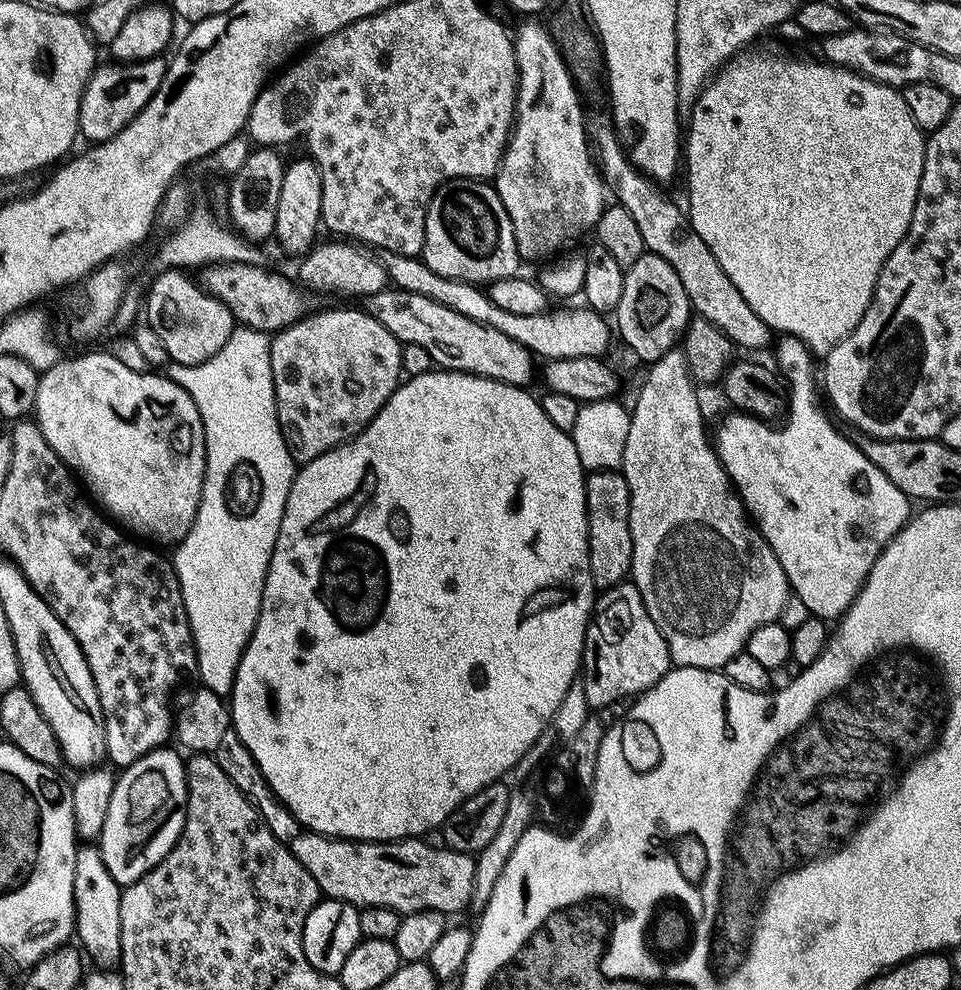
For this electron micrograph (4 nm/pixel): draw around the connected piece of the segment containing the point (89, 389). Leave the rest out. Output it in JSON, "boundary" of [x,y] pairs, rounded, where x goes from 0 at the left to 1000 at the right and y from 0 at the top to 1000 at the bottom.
{"boundary":[[[108,354],[108,356],[87,356],[84,360],[73,361],[72,364],[71,361],[63,362],[56,370],[49,372],[43,379],[42,389],[40,390],[40,402],[35,413],[35,423],[37,429],[44,434],[48,446],[52,446],[56,459],[60,459],[63,467],[82,478],[85,485],[85,480],[87,480],[88,486],[86,485],[86,488],[89,493],[89,488],[92,488],[93,494],[91,493],[91,496],[94,498],[95,504],[122,530],[128,531],[134,538],[140,539],[151,546],[161,547],[163,551],[176,549],[176,552],[182,552],[194,543],[194,539],[206,519],[206,511],[210,503],[210,495],[212,494],[214,446],[212,445],[210,422],[206,418],[206,409],[202,406],[202,402],[198,402],[198,398],[188,388],[183,387],[182,383],[175,381],[174,384],[173,381],[166,379],[171,378],[163,378],[158,374],[152,376],[135,374],[129,367],[123,366],[123,362],[119,362],[116,355],[112,354]]]}

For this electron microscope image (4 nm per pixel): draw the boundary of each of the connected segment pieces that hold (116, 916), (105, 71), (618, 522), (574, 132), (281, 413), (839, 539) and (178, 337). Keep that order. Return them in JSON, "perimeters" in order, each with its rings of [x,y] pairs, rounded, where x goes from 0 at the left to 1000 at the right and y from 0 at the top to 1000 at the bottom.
{"perimeters":[[[[80,856],[77,867],[77,915],[79,916],[78,948],[101,979],[117,980],[124,975],[127,964],[125,951],[125,902],[127,894],[114,887],[103,856]]],[[[170,56],[158,57],[155,61],[116,64],[101,68],[85,95],[82,136],[86,140],[88,137],[92,143],[107,143],[126,133],[150,110],[152,103],[160,99],[176,66]]],[[[613,476],[608,486],[610,495],[610,511],[612,512],[612,563],[614,564],[614,580],[616,588],[621,595],[638,594],[641,590],[648,590],[655,585],[658,576],[658,544],[656,543],[656,491],[651,491],[651,483],[648,476]]],[[[558,22],[545,23],[549,24],[535,32],[537,66],[541,76],[541,82],[537,84],[537,121],[533,125],[529,145],[524,148],[520,170],[514,179],[514,189],[518,200],[522,200],[522,208],[527,208],[527,216],[531,216],[531,224],[535,228],[535,244],[539,248],[542,264],[566,265],[590,252],[587,249],[594,242],[601,241],[607,234],[615,235],[619,231],[631,209],[631,186],[618,167],[618,158],[614,153],[610,117],[608,121],[608,113],[604,110],[605,94],[589,76],[589,62],[580,41],[564,25],[554,24]]],[[[345,311],[342,315],[329,315],[326,319],[324,317],[317,318],[309,323],[307,327],[303,327],[301,331],[296,331],[286,336],[282,340],[282,345],[281,374],[285,382],[285,402],[287,403],[289,430],[293,434],[293,442],[302,455],[304,464],[312,471],[322,469],[327,463],[339,459],[339,455],[350,453],[353,448],[359,448],[361,444],[371,440],[393,418],[393,414],[398,414],[398,410],[404,405],[406,398],[418,384],[416,375],[416,354],[418,348],[416,344],[410,341],[410,337],[406,337],[406,333],[402,333],[402,329],[398,329],[398,325],[393,325],[388,319],[383,318],[382,314],[376,312],[374,315],[370,311]]],[[[817,338],[813,343],[816,344],[812,348],[810,348],[811,346],[806,348],[806,352],[809,351],[809,369],[806,368],[806,371],[810,373],[811,379],[818,385],[819,417],[815,421],[814,427],[811,430],[804,430],[800,425],[791,424],[787,420],[761,418],[762,420],[755,421],[746,430],[745,440],[743,436],[743,452],[745,462],[751,467],[753,474],[758,476],[758,481],[762,485],[763,494],[765,494],[770,504],[774,507],[774,512],[777,520],[780,522],[781,528],[789,534],[790,540],[795,542],[796,549],[800,549],[805,556],[805,560],[810,564],[810,568],[820,585],[821,595],[823,595],[828,604],[834,605],[838,609],[844,621],[851,622],[858,628],[866,628],[877,622],[886,610],[890,608],[891,602],[894,600],[896,594],[899,593],[899,589],[903,587],[903,581],[909,572],[909,568],[920,559],[920,553],[928,548],[928,544],[945,528],[947,524],[947,516],[945,517],[947,504],[934,491],[926,487],[926,483],[909,467],[905,467],[901,463],[901,459],[897,457],[891,446],[887,444],[882,445],[872,433],[866,432],[861,418],[853,413],[853,402],[855,406],[855,400],[851,395],[850,381],[849,384],[845,381],[845,360],[841,357],[843,355],[842,348],[835,346],[829,339]]],[[[171,273],[166,280],[152,291],[152,326],[165,338],[165,343],[173,349],[173,358],[180,369],[209,368],[239,341],[243,324],[239,313],[230,303],[220,299],[195,274]]]]}

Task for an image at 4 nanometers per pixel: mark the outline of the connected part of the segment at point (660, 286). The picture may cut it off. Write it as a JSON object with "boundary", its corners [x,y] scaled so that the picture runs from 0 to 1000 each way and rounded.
{"boundary":[[[671,254],[670,259],[650,274],[647,305],[643,305],[639,316],[639,331],[642,336],[645,334],[655,354],[671,368],[677,368],[689,358],[700,355],[709,346],[721,319],[714,292],[693,261],[685,261],[680,255]]]}

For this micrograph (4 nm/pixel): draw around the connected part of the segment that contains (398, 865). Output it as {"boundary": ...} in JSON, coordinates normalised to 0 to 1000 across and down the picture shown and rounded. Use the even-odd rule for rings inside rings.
{"boundary":[[[310,840],[300,851],[303,862],[313,871],[331,893],[334,902],[344,909],[360,910],[370,916],[402,915],[416,924],[435,919],[456,919],[465,925],[485,917],[490,912],[494,866],[490,862],[472,860],[463,855],[443,855],[436,845],[411,849],[356,848],[333,840]]]}

